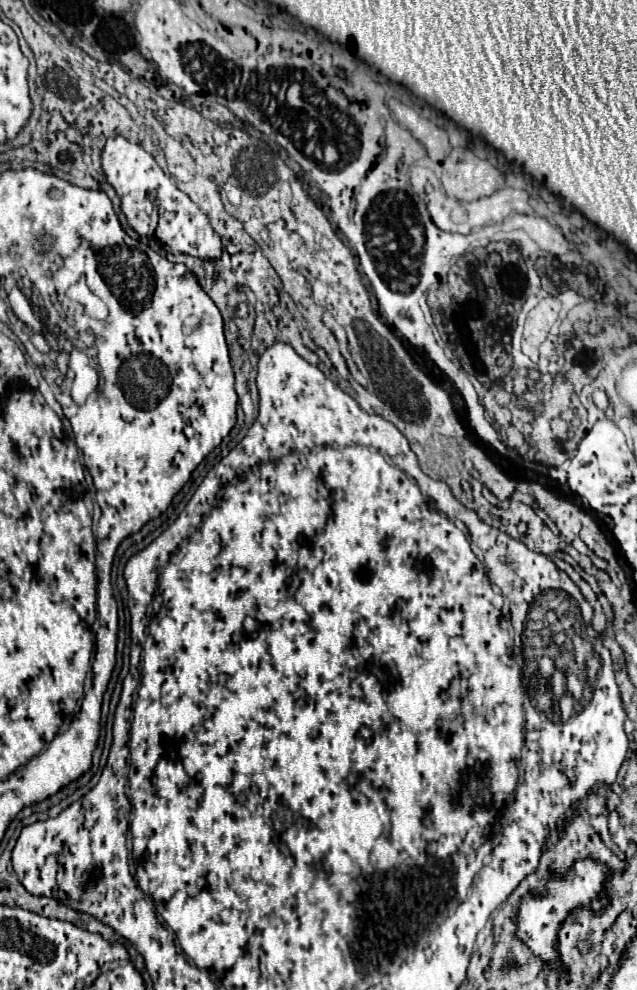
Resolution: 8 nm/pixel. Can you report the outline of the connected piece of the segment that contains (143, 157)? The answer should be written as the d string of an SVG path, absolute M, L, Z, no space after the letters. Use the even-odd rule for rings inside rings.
M115 136L107 140L105 150L101 154L103 172L107 182L115 188L121 198L121 210L125 212L129 224L141 236L149 236L149 220L157 210L157 226L167 232L167 252L169 254L191 254L197 258L219 258L221 256L221 238L213 232L209 218L201 212L201 208L177 188L175 180L167 176L159 164L153 160L149 152L139 148L139 144L131 144L129 140Z

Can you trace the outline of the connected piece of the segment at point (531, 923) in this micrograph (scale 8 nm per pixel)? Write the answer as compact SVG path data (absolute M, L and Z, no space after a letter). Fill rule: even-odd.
M581 858L575 860L573 866L567 872L549 872L547 882L545 882L545 892L533 894L527 892L521 902L519 910L515 916L515 936L529 946L535 958L543 960L545 964L555 964L559 972L561 970L561 956L559 956L559 928L565 922L565 918L579 906L589 908L593 914L601 914L609 906L609 898L601 896L601 892L607 888L611 878L611 870L607 864L601 864L599 860L593 858Z

